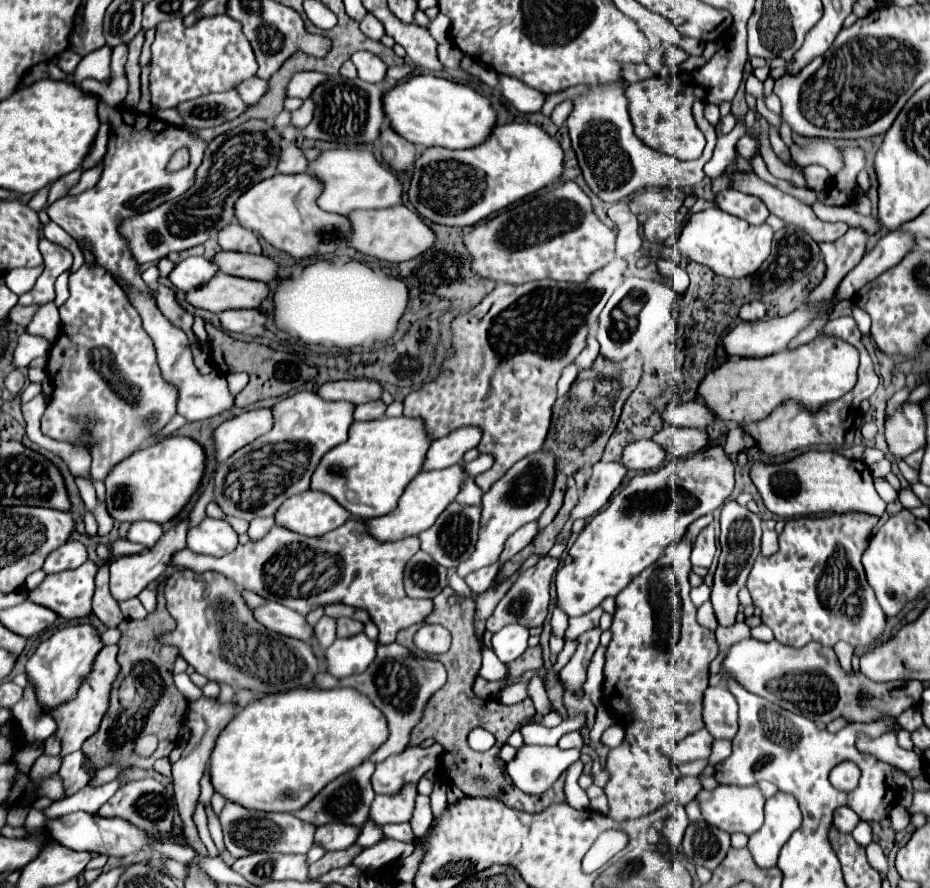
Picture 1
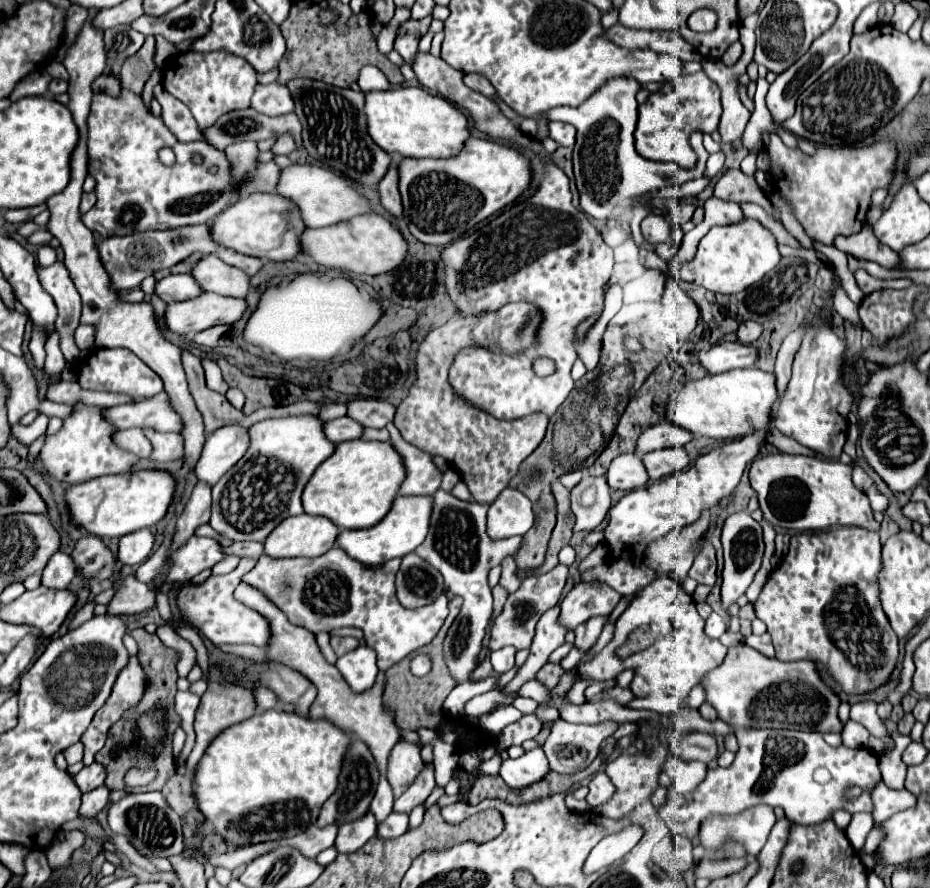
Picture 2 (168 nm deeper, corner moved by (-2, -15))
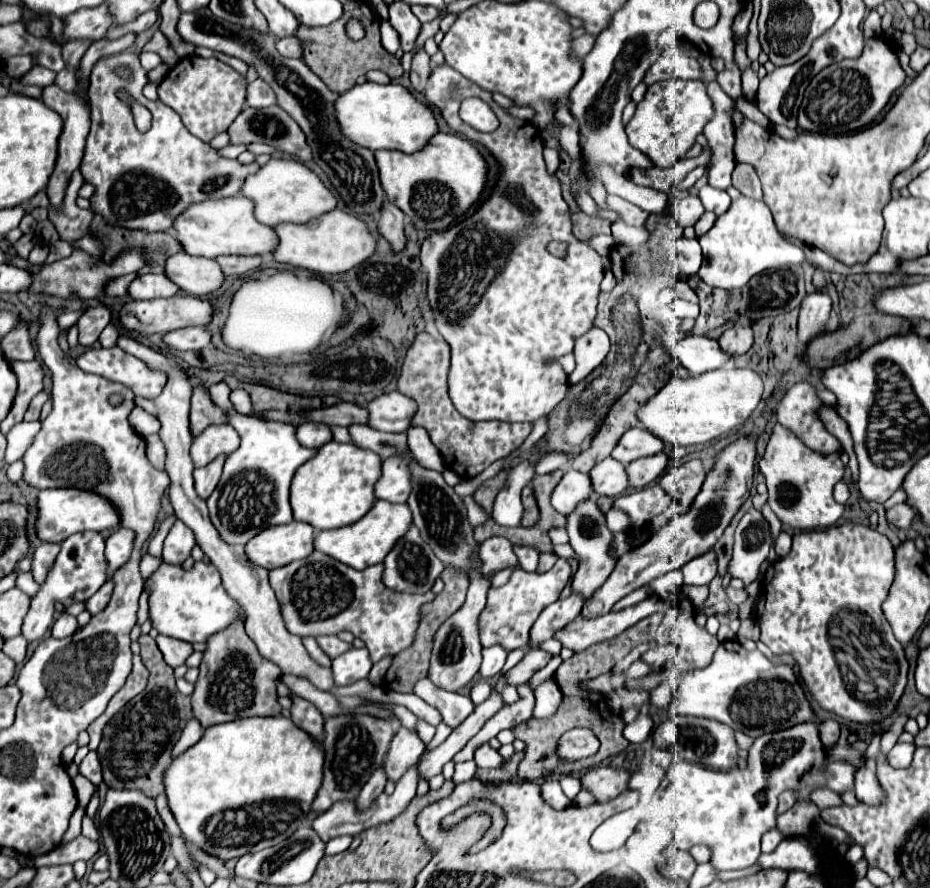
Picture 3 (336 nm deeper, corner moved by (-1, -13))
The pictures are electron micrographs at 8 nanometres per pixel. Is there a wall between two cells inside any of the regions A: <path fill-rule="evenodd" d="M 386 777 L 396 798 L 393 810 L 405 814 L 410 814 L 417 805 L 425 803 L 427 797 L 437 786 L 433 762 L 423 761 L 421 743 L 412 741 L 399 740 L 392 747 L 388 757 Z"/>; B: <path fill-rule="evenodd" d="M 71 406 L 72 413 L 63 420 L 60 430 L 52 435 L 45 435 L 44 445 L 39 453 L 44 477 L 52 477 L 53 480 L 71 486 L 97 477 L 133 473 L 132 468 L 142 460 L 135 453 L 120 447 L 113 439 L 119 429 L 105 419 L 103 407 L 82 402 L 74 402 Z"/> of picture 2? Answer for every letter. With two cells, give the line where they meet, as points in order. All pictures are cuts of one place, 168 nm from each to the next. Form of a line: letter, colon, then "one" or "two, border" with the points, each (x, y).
A: two, border (425, 762), (411, 784), (396, 798)
B: one

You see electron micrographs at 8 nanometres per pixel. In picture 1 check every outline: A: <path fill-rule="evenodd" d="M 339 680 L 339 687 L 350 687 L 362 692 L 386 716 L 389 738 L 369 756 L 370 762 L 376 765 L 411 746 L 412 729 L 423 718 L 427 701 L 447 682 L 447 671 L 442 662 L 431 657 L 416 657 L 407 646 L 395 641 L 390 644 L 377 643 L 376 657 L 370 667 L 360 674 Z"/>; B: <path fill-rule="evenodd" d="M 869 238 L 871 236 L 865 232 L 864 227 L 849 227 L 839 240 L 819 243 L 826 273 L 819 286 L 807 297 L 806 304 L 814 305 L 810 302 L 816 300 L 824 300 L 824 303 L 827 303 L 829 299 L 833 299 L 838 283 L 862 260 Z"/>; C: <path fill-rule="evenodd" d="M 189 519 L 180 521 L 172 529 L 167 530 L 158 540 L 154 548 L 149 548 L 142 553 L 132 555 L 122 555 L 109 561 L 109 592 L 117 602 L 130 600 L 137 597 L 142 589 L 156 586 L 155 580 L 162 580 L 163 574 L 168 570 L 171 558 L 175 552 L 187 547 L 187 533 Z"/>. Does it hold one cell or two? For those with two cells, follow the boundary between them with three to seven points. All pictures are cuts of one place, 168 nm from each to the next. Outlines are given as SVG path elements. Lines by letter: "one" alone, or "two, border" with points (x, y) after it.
A: one
B: one
C: one

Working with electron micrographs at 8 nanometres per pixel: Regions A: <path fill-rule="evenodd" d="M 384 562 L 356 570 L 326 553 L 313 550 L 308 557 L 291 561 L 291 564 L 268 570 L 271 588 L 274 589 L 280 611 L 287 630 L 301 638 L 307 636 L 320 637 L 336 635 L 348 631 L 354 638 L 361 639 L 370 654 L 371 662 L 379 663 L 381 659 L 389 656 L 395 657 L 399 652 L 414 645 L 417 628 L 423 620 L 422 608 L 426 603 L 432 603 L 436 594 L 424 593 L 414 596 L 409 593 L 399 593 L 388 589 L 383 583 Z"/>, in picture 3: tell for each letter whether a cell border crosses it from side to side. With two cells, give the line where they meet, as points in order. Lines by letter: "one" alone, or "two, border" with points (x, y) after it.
A: one

